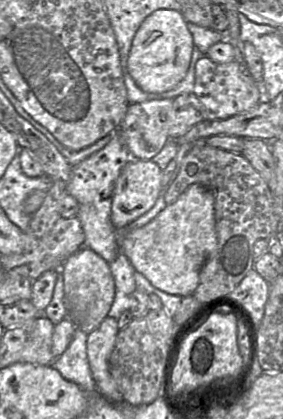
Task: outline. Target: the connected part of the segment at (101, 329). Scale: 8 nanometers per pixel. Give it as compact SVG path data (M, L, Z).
M107 316L88 335L87 356L93 378L100 393L112 403L123 403L124 397L109 372L109 357L120 329L118 319Z

